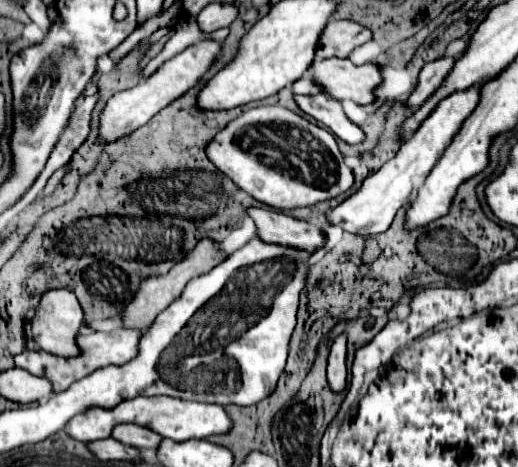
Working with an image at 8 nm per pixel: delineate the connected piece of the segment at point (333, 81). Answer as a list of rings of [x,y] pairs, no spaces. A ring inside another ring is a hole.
[[[328,58],[322,62],[312,62],[312,76],[322,84],[336,100],[352,100],[356,104],[376,102],[374,90],[382,84],[380,64],[354,66],[348,58]]]

